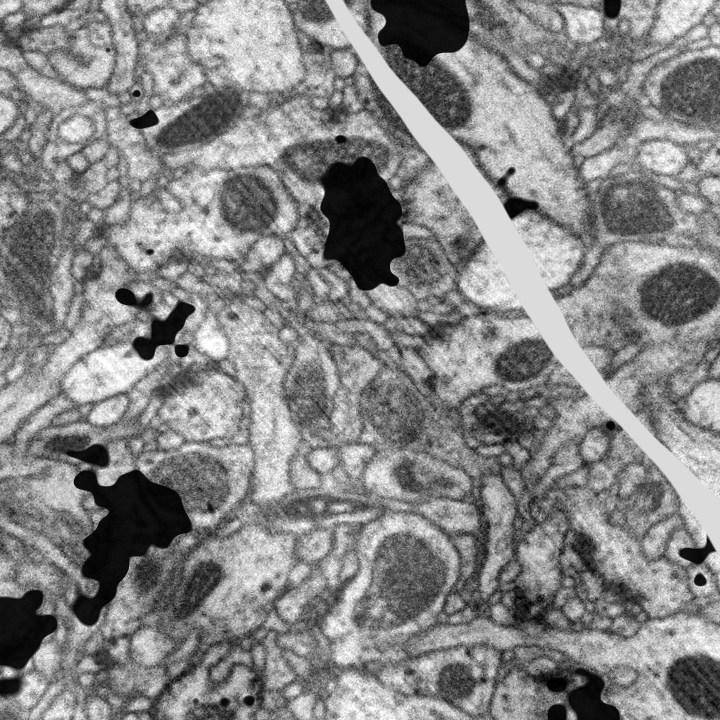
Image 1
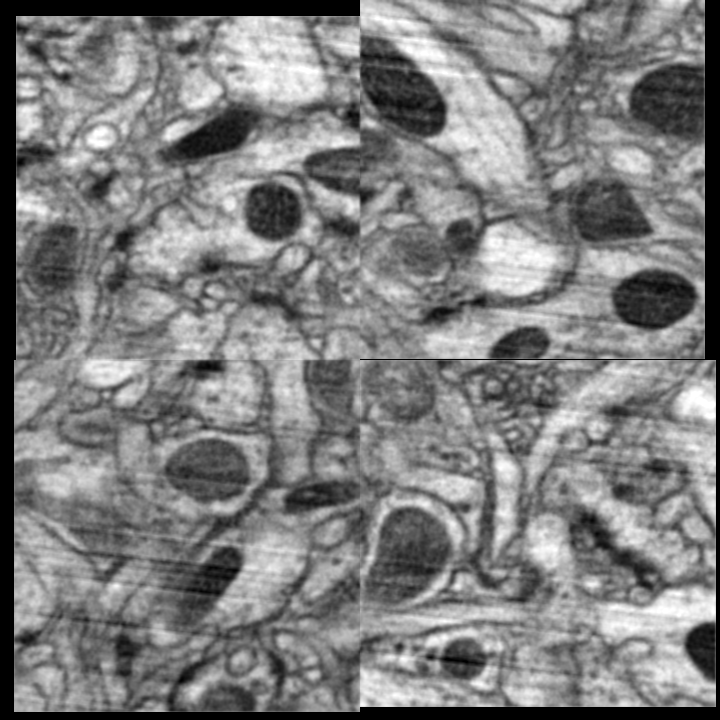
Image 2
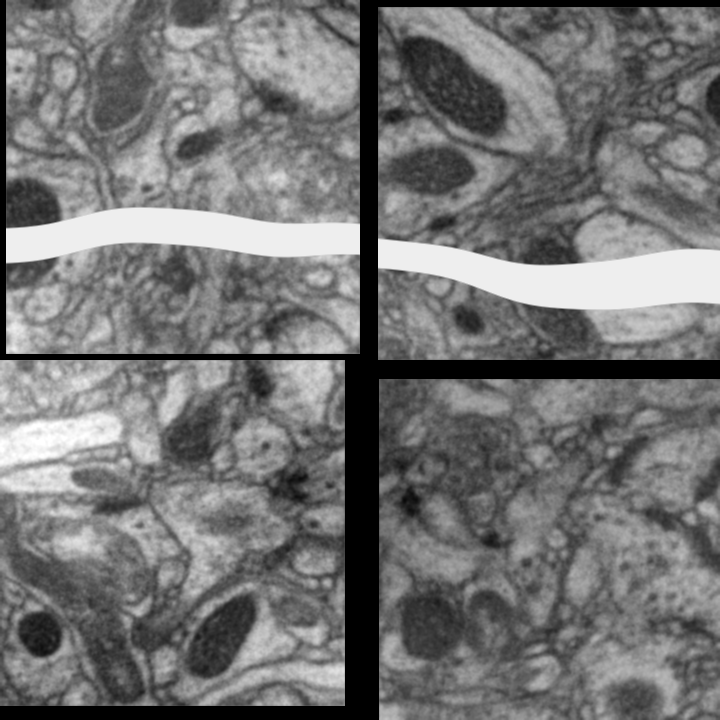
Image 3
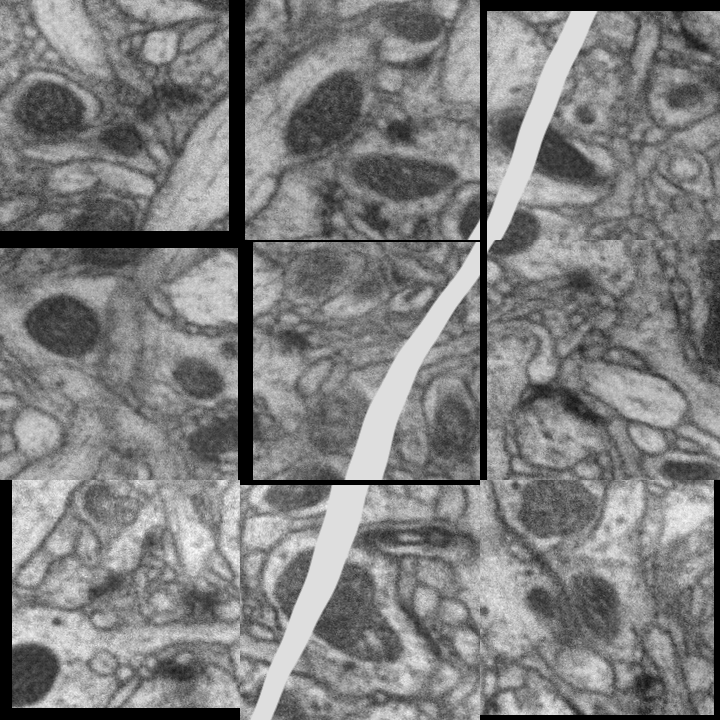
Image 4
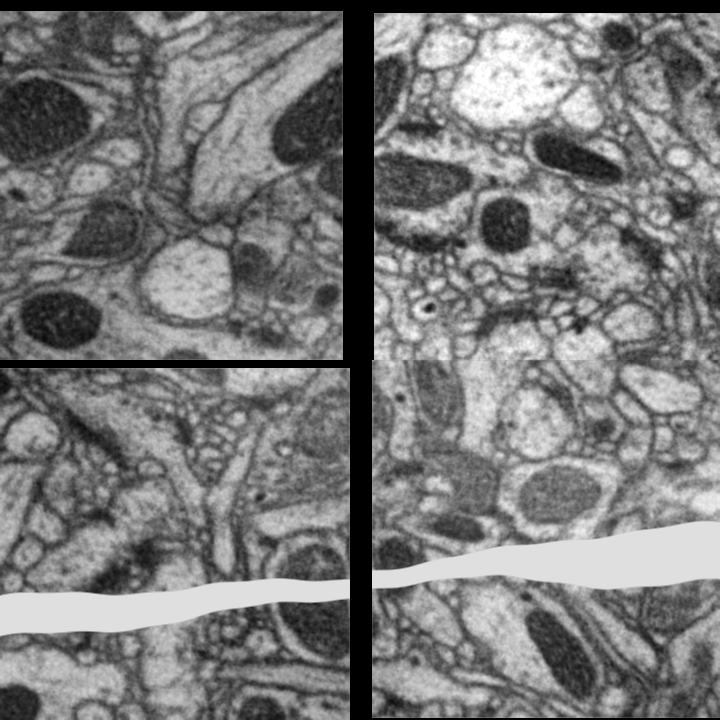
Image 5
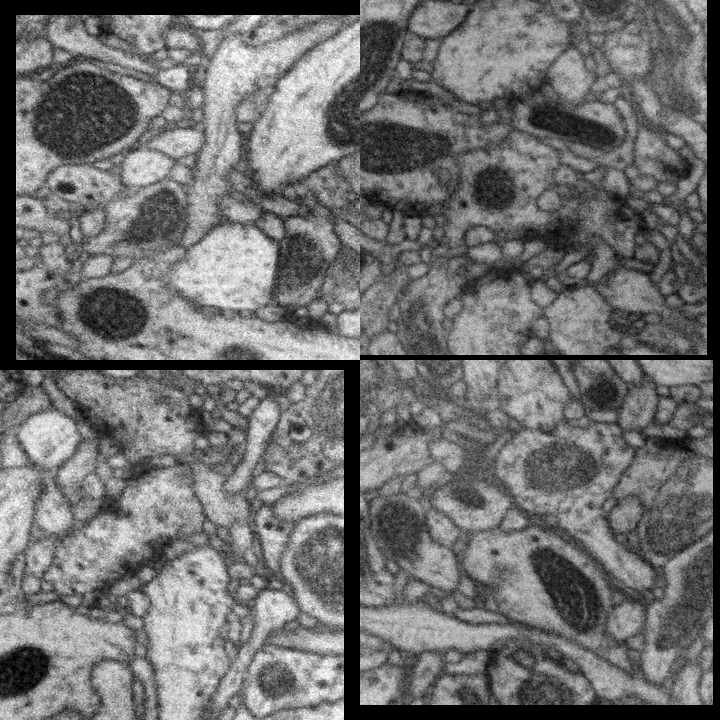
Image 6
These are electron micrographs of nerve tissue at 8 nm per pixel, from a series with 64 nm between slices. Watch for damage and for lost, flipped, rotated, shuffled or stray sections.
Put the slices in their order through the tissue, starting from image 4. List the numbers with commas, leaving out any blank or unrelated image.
4, 1, 2, 5, 6, 3

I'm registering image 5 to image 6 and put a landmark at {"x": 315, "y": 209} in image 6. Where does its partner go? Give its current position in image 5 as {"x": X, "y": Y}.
{"x": 265, "y": 221}

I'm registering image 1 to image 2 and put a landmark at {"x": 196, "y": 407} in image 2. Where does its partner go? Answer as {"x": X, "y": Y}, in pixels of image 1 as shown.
{"x": 176, "y": 422}

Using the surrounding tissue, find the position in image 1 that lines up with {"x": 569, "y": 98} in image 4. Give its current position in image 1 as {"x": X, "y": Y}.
{"x": 194, "y": 59}

